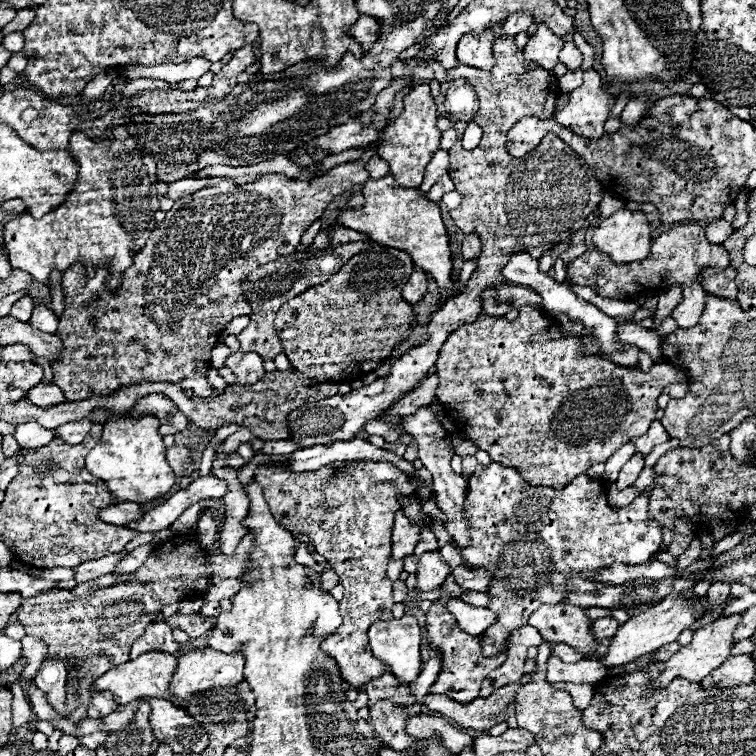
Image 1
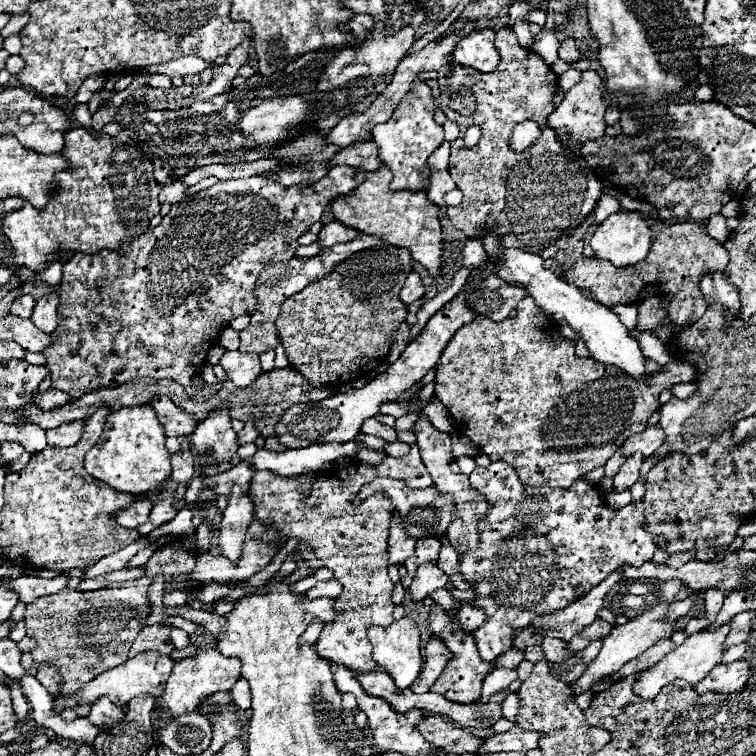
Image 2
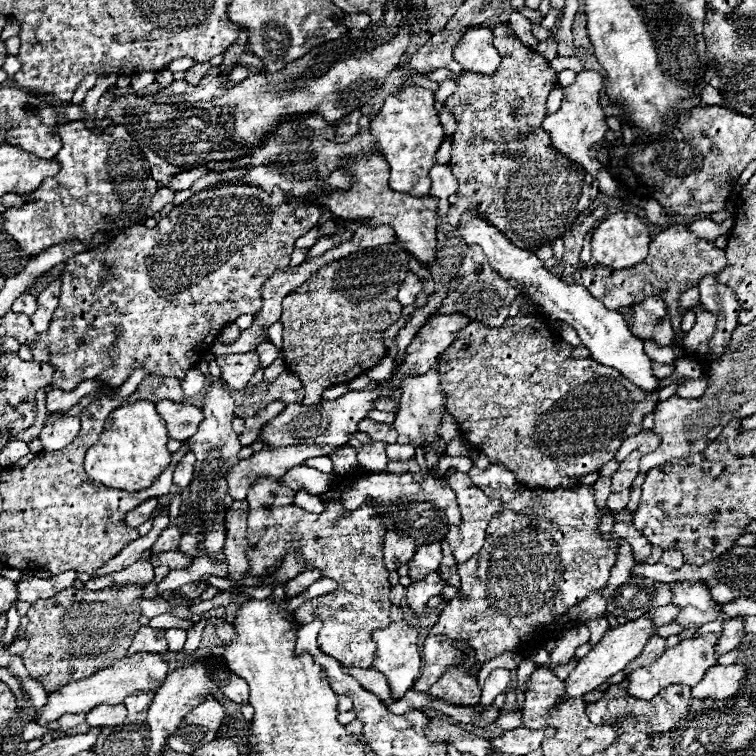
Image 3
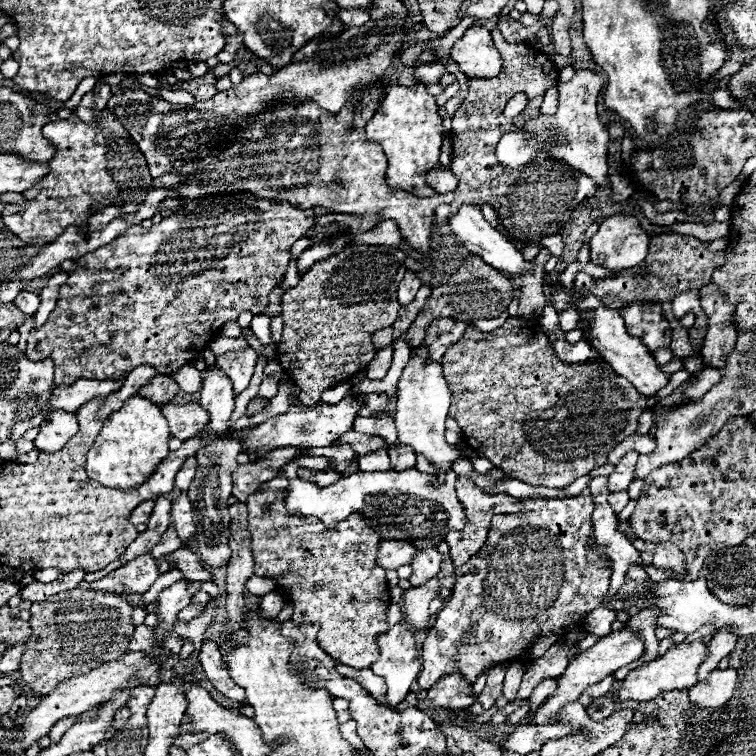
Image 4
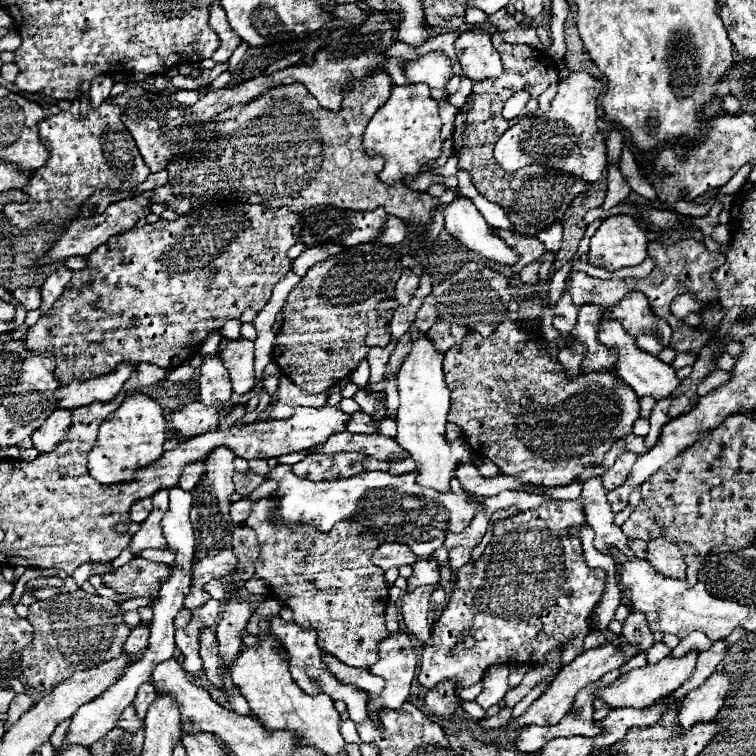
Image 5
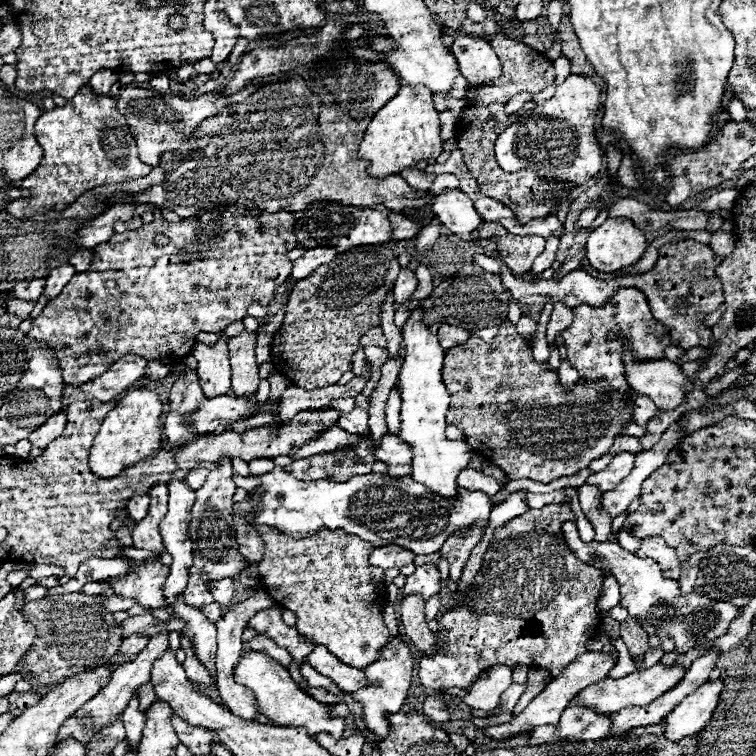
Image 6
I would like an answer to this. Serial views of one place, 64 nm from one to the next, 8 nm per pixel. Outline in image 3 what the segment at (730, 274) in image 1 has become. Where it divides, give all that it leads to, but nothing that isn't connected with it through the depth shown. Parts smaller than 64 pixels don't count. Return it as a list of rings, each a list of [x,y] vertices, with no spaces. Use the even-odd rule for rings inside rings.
[[[708,274],[708,278],[702,278],[698,288],[704,308],[718,316],[716,334],[710,340],[710,354],[718,358],[726,350],[728,338],[738,324],[736,314],[740,310],[740,304],[736,302],[736,296],[732,294],[732,290],[728,290],[728,286],[716,282],[716,274]]]

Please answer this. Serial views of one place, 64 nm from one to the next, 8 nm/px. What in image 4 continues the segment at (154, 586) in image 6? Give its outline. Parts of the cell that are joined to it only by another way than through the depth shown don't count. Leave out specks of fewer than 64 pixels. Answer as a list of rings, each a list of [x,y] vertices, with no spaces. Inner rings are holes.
[[[150,554],[138,556],[136,560],[128,562],[126,566],[110,572],[108,576],[90,582],[92,590],[106,590],[106,592],[130,592],[144,594],[158,578],[156,560]]]

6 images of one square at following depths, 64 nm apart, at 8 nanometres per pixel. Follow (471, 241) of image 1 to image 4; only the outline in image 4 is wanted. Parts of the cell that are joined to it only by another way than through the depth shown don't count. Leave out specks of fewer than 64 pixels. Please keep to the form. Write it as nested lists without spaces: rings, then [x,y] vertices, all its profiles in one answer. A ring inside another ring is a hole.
[[[470,254],[470,256],[466,256],[464,266],[458,268],[458,272],[452,276],[452,280],[446,286],[438,286],[432,290],[430,298],[426,300],[424,308],[420,310],[418,318],[414,320],[414,324],[408,330],[410,346],[416,348],[422,342],[424,330],[428,328],[428,324],[440,316],[464,320],[470,326],[478,326],[482,332],[492,332],[494,328],[498,328],[506,322],[508,304],[510,304],[512,296],[514,296],[514,288],[512,288],[510,280],[504,278],[504,274],[500,274],[492,266],[488,266],[478,254]]]

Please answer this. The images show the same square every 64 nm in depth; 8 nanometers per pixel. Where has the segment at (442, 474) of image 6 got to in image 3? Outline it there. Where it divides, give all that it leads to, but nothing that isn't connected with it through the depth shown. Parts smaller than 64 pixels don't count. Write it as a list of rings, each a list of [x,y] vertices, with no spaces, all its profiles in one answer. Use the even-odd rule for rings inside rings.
[[[428,370],[422,376],[410,376],[402,388],[400,388],[400,410],[394,420],[394,428],[398,434],[406,434],[414,440],[416,446],[422,446],[422,442],[432,442],[438,436],[440,428],[440,416],[444,412],[444,394],[440,390],[440,376],[438,370]]]

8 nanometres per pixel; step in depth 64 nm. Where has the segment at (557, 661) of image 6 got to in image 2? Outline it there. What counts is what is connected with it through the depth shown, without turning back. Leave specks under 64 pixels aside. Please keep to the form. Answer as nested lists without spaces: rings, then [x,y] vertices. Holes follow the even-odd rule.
[[[492,462],[490,466],[486,468],[480,468],[476,466],[474,472],[470,474],[470,484],[472,488],[476,488],[476,492],[480,492],[484,496],[484,500],[490,504],[490,510],[484,518],[480,518],[480,526],[478,526],[478,534],[480,534],[480,546],[476,550],[468,550],[468,554],[462,554],[460,556],[460,572],[464,574],[466,580],[474,580],[478,586],[476,586],[476,594],[478,594],[478,600],[472,604],[476,608],[482,608],[486,614],[488,614],[488,622],[484,622],[476,632],[474,632],[474,638],[476,638],[476,644],[478,644],[478,652],[480,652],[480,658],[482,660],[494,660],[498,658],[500,654],[504,654],[508,648],[512,648],[512,634],[530,626],[530,620],[536,616],[536,614],[546,614],[546,612],[554,612],[554,610],[560,610],[560,608],[566,608],[568,604],[572,604],[578,596],[582,596],[584,592],[592,590],[594,586],[598,586],[612,570],[616,570],[620,564],[634,564],[634,566],[642,566],[646,560],[650,560],[654,556],[654,552],[658,550],[654,538],[644,530],[644,502],[638,500],[638,502],[632,502],[620,510],[612,510],[604,498],[600,496],[600,486],[598,484],[590,484],[586,482],[584,478],[580,478],[578,482],[574,482],[570,488],[544,488],[544,486],[524,486],[516,474],[516,470],[504,462]],[[430,638],[428,646],[426,646],[426,662],[424,662],[424,670],[420,672],[418,680],[410,686],[412,692],[416,694],[424,694],[430,690],[430,686],[438,680],[438,676],[442,674],[446,662],[452,658],[450,650],[444,646],[444,642],[440,642],[438,638]]]

